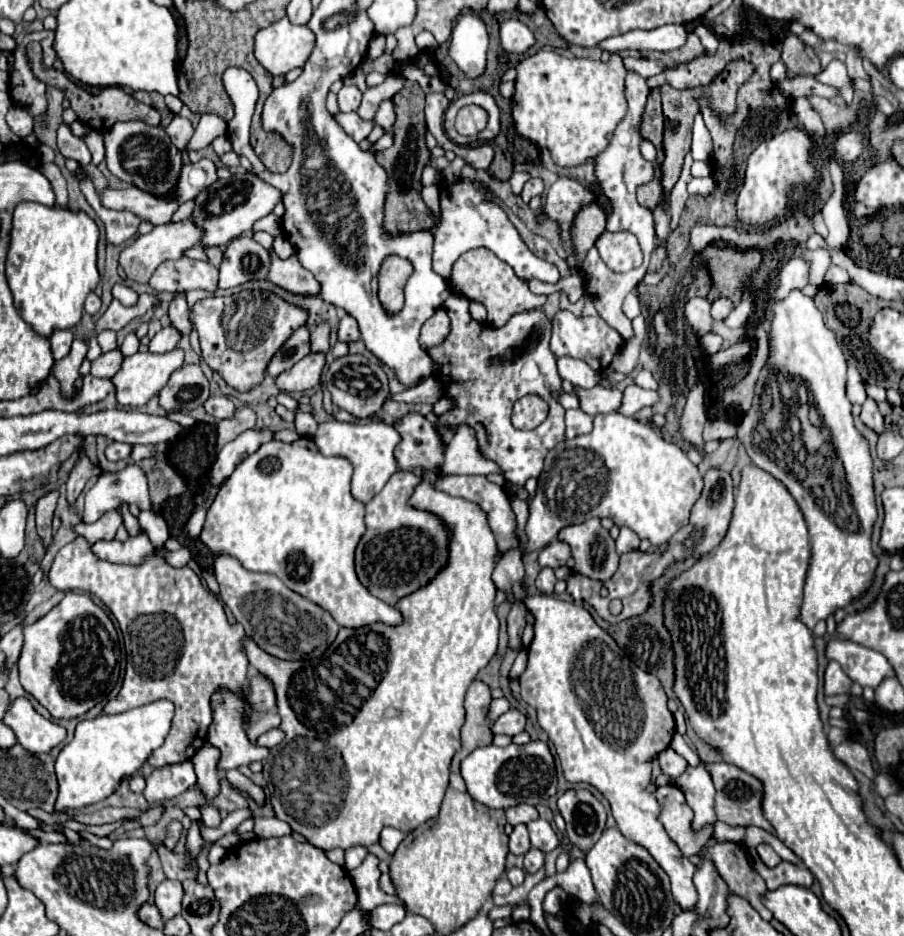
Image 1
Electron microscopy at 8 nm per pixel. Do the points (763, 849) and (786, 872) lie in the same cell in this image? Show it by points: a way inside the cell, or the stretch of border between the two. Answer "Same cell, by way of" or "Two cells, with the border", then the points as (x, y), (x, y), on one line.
Two cells, with the border (756, 848), (758, 855), (760, 856), (760, 859), (764, 862), (764, 865), (766, 865), (766, 867), (777, 867), (777, 864), (782, 863), (783, 860)

